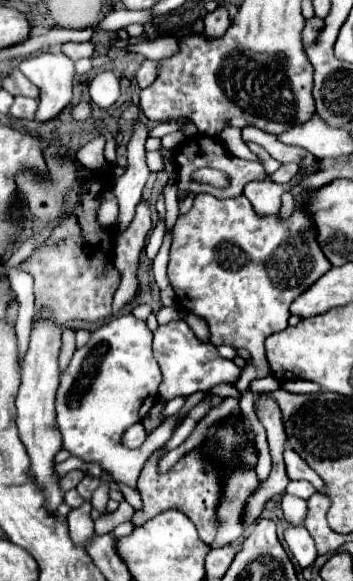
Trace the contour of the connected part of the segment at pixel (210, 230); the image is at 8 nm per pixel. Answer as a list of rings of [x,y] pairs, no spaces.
[[[197,194],[191,210],[187,214],[179,216],[179,220],[173,228],[173,242],[171,242],[171,258],[169,258],[167,276],[171,280],[171,286],[175,290],[179,306],[183,310],[203,316],[207,320],[209,330],[211,330],[211,342],[215,346],[227,344],[233,348],[245,348],[253,356],[253,364],[245,366],[245,370],[235,386],[239,388],[242,395],[239,408],[245,426],[254,435],[255,447],[259,452],[255,471],[261,481],[268,478],[272,469],[272,460],[265,428],[256,416],[255,399],[248,390],[249,382],[271,374],[267,358],[265,358],[265,346],[263,346],[265,338],[287,326],[287,320],[291,316],[289,304],[293,302],[293,298],[297,298],[301,292],[305,292],[329,268],[331,268],[329,260],[321,254],[321,248],[317,246],[313,224],[309,222],[309,216],[305,212],[301,212],[299,206],[295,208],[295,212],[289,220],[279,222],[277,216],[259,218],[253,212],[253,206],[247,200],[247,196],[219,200],[211,194]]]

